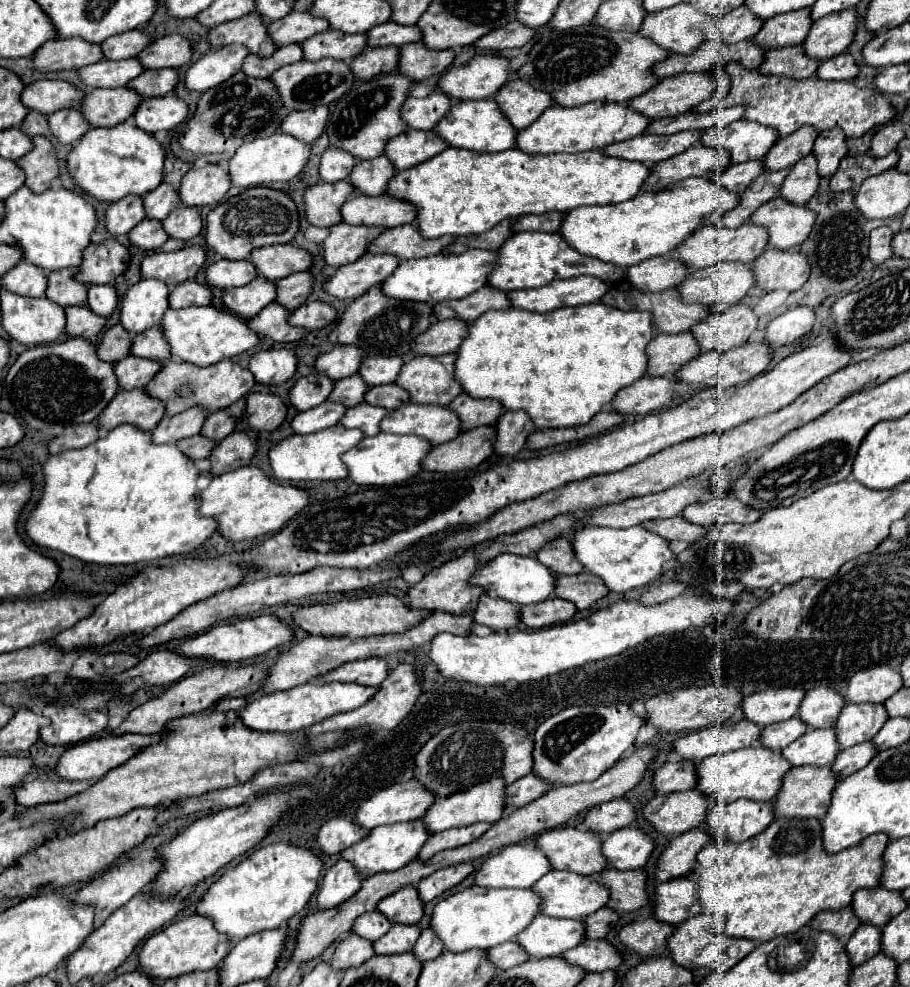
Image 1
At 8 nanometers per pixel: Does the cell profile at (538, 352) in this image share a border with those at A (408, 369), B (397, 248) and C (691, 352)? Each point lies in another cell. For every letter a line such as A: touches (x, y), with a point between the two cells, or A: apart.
A: touches (454, 374)
B: apart
C: touches (647, 353)

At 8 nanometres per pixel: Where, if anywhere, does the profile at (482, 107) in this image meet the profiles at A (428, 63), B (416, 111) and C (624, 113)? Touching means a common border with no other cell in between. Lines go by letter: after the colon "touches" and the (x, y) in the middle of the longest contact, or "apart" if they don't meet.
A: apart
B: touches (444, 115)
C: touches (516, 138)

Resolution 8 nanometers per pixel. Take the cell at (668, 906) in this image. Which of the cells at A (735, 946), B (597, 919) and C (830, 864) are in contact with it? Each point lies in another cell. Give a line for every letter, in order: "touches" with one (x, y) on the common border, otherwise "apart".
A: touches (689, 918)
B: apart
C: touches (696, 892)

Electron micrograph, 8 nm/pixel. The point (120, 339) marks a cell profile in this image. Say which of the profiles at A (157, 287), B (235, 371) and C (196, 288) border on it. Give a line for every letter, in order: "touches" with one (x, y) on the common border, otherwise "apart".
A: touches (126, 330)
B: apart
C: apart

